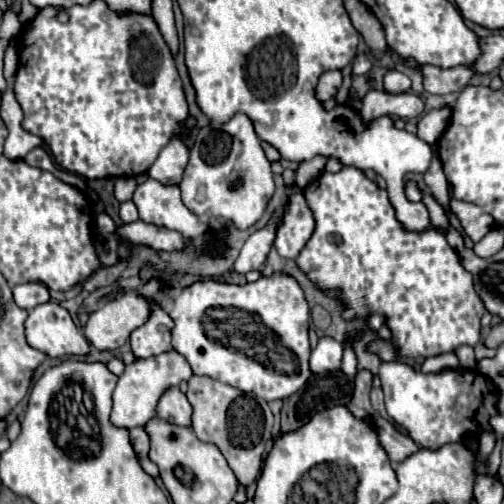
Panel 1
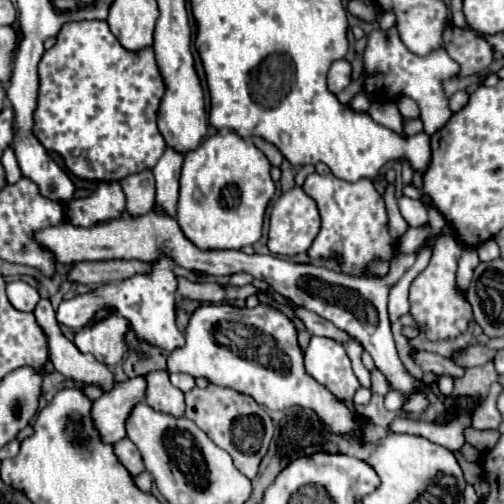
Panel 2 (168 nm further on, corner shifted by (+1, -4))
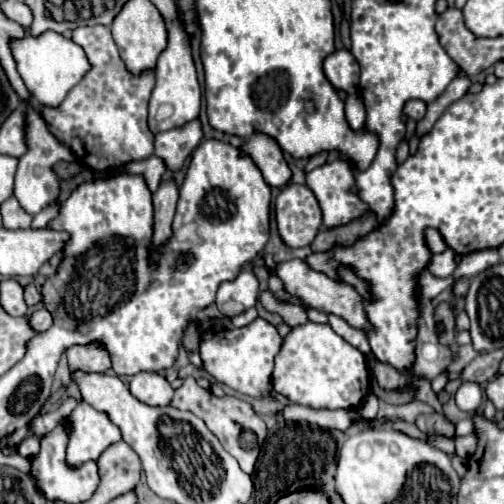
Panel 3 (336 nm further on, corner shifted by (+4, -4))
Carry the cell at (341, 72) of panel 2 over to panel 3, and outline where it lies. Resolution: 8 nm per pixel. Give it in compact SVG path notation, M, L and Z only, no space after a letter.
M338 50L324 60L324 74L336 90L356 92L358 90L358 74L360 68L356 58L348 50Z

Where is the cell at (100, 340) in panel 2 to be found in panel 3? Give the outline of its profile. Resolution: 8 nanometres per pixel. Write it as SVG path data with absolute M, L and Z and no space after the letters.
M90 342L84 346L70 346L66 350L66 356L70 362L70 370L80 368L86 372L106 372L112 366L108 350L98 342Z

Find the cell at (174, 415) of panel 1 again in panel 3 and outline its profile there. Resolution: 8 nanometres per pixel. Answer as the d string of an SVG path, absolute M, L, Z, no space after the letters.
M138 372L130 382L130 392L148 406L170 406L174 388L156 372Z

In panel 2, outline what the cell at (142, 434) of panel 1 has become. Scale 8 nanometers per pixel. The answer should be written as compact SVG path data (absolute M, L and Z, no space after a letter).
M129 438L119 440L113 448L115 448L115 456L119 458L119 462L127 468L127 472L129 472L133 478L139 476L139 474L145 470L143 460L141 460L141 454L139 454L139 450L135 448L135 444L133 444Z

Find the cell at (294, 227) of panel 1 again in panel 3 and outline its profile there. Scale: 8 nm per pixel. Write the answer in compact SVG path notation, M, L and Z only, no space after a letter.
M288 184L276 198L278 234L290 248L310 246L322 226L322 212L308 186Z

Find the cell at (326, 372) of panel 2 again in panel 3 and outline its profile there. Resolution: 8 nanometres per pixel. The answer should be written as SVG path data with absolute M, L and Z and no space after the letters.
M302 324L284 338L272 374L274 390L294 404L312 408L358 408L370 390L370 372L364 354L340 338L330 326Z

